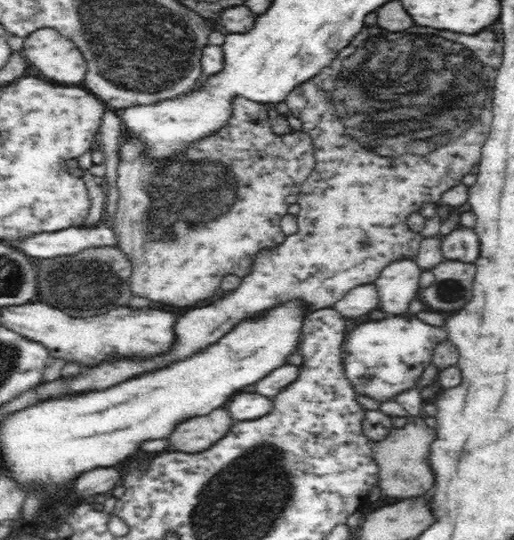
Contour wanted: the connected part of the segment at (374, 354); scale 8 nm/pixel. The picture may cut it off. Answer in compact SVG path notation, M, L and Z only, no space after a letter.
M395 316L375 322L363 322L349 332L343 342L343 371L356 394L368 396L377 402L395 400L401 392L415 388L423 371L431 364L434 348L447 335L441 328L429 326L417 318Z

